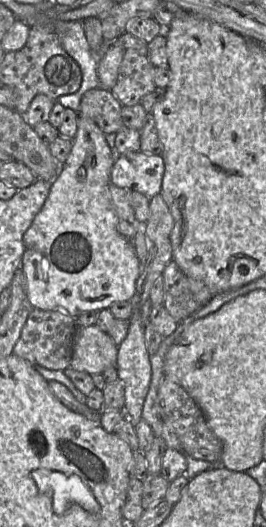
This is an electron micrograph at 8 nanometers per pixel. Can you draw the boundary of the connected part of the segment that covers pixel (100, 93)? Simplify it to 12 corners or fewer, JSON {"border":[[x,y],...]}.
{"border":[[110,91],[83,94],[77,113],[105,134],[124,126],[121,108]]}

